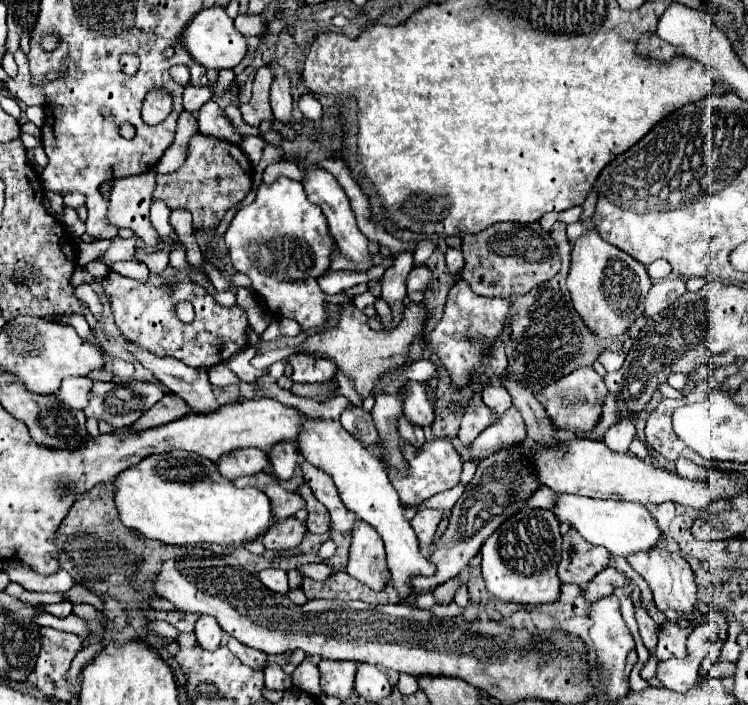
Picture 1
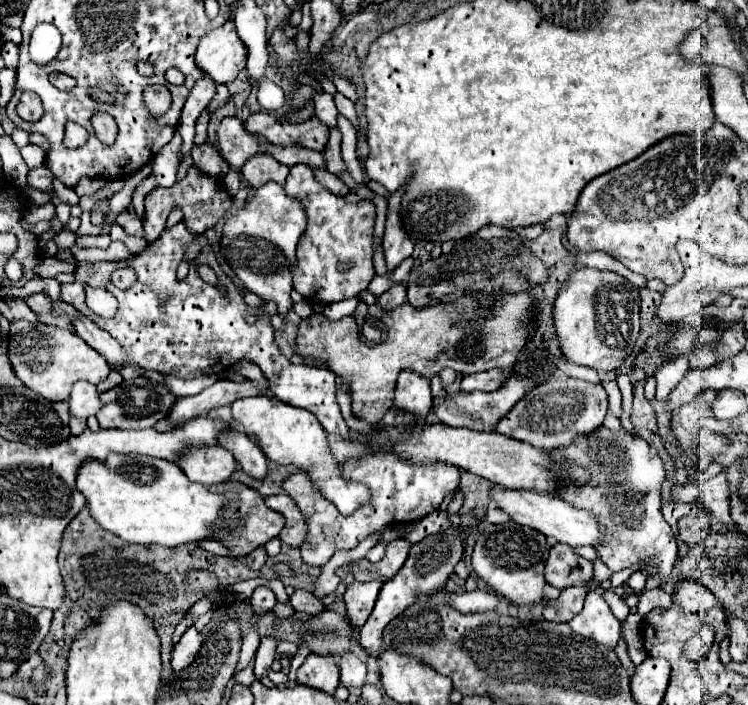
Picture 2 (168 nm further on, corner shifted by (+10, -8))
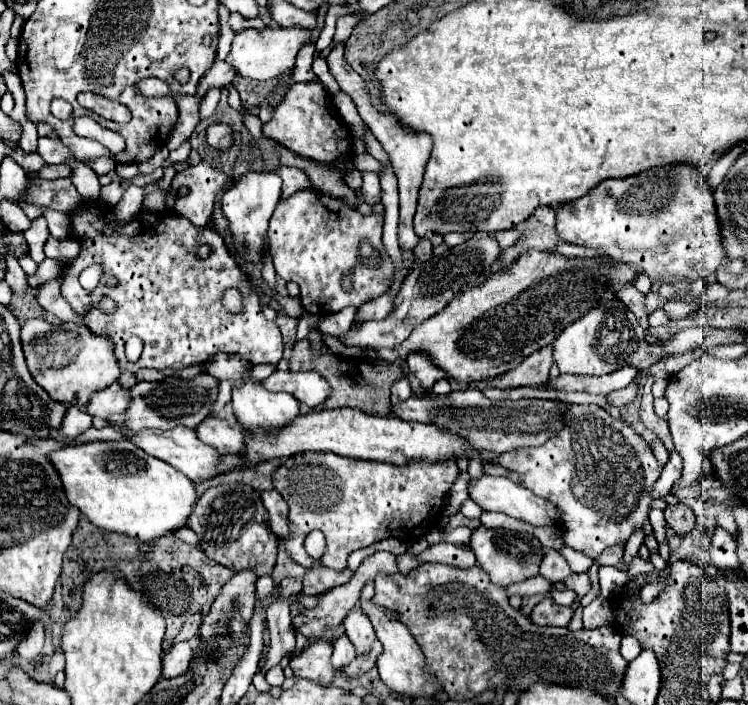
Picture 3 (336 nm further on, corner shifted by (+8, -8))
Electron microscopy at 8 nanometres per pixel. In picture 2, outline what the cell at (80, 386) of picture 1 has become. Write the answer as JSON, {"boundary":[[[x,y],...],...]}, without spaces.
{"boundary":[[[77,382],[73,386],[73,396],[69,396],[69,400],[67,400],[69,412],[79,418],[89,418],[89,416],[97,414],[103,406],[99,396],[101,396],[101,392],[97,390],[97,386],[93,386],[89,382]]]}

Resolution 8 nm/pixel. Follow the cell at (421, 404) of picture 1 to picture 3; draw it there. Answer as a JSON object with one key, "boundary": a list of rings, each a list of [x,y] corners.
{"boundary":[[[419,352],[409,354],[407,366],[409,366],[409,372],[419,380],[419,384],[423,386],[425,392],[431,392],[433,384],[435,384],[439,378],[445,376],[443,370],[439,370],[437,366],[433,366],[433,364],[427,360],[427,356],[423,356],[423,354],[419,354]]]}

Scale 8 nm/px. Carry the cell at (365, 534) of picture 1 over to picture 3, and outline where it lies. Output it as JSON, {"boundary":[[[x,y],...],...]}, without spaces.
{"boundary":[[[355,606],[347,612],[343,626],[345,626],[345,632],[347,632],[349,640],[353,642],[357,654],[363,654],[371,648],[371,644],[375,640],[375,630],[371,626],[371,620],[367,618],[367,614],[363,614],[363,610],[359,606]]]}

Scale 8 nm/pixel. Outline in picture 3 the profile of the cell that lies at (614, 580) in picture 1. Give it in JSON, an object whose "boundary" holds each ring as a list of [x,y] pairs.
{"boundary":[[[549,596],[533,608],[529,618],[539,626],[567,626],[569,620],[573,618],[573,614],[575,614],[575,610],[571,606],[559,606]]]}

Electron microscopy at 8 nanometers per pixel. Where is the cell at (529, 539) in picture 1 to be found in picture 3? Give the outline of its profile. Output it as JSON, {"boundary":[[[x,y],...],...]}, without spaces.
{"boundary":[[[477,528],[471,536],[471,550],[477,556],[477,564],[489,574],[491,582],[497,586],[509,586],[515,582],[523,582],[539,574],[539,564],[543,560],[541,542],[529,532],[513,532],[513,530],[483,530]]]}

